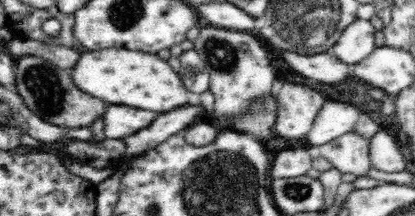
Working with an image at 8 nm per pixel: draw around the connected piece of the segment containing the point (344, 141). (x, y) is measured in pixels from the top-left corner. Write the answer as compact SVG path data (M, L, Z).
M354 130L326 144L318 145L314 153L331 162L342 174L367 177L371 168L369 139L356 134Z

